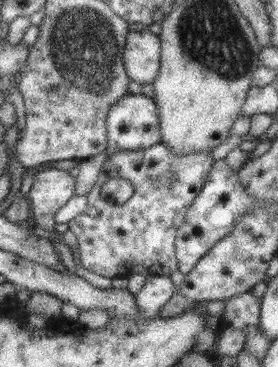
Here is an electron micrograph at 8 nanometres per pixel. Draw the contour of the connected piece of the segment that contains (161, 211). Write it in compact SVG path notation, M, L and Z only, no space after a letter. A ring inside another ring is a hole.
M160 142L143 150L118 150L106 158L95 184L85 196L88 209L67 223L68 230L77 240L79 255L76 262L89 272L108 279L127 279L133 274L169 277L177 270L173 245L177 228L183 222L187 208L200 193L212 162L209 151L175 156ZM118 177L125 178L133 187L133 195L121 206L105 202L99 196L100 186L110 178Z

